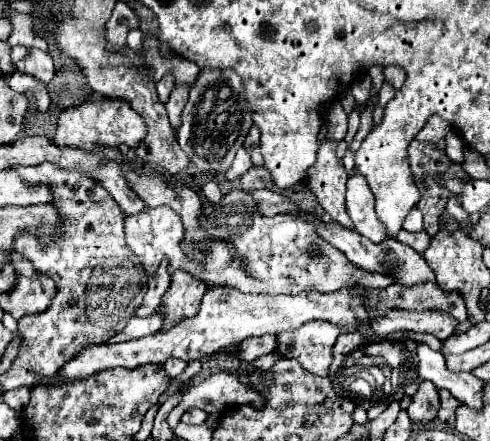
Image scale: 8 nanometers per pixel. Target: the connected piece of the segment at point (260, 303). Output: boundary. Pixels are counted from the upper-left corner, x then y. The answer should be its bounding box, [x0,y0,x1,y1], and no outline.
[40,283,466,385]

